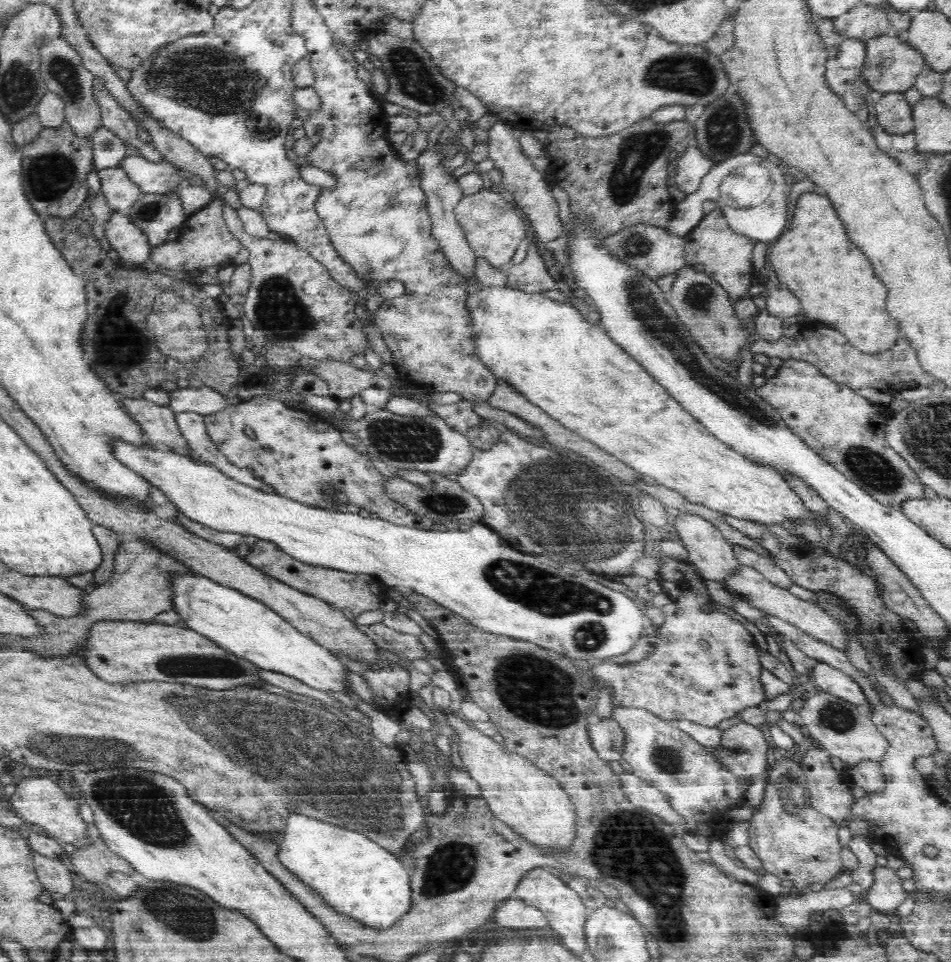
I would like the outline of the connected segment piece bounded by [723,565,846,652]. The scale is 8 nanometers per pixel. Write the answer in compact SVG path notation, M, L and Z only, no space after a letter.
M744 565L739 566L739 572L734 573L730 577L726 577L723 580L726 585L726 589L733 596L740 600L746 600L752 607L756 607L763 610L767 614L777 616L794 626L800 628L806 632L806 634L832 645L834 648L840 648L840 651L844 652L846 648L846 634L842 632L838 621L834 622L822 608L806 602L806 600L798 600L794 598L788 589L778 587L772 584L762 573L758 572L752 567Z

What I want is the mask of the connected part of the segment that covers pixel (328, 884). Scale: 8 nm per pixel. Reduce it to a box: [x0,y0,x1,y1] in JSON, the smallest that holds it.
[279,814,410,930]

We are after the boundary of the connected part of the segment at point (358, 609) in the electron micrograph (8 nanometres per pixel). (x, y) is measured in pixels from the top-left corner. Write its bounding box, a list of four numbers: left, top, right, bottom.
[244,539,385,622]

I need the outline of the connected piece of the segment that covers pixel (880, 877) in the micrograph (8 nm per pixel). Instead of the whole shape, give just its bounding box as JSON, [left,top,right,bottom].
[867,865,908,914]

